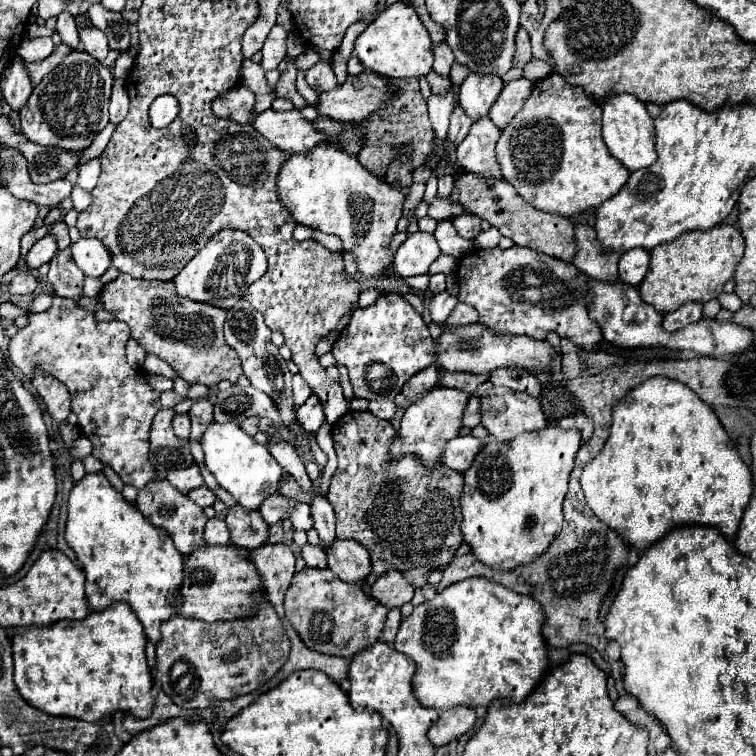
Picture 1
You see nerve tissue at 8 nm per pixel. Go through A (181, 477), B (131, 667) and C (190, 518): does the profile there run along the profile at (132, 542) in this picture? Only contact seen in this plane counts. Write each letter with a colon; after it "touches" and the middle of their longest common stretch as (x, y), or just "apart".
A: apart
B: touches (132, 612)
C: touches (159, 529)

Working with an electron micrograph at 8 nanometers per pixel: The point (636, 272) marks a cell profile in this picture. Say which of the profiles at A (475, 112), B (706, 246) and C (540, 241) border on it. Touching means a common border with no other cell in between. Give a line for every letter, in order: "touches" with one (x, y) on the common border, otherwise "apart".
A: apart
B: touches (647, 270)
C: apart

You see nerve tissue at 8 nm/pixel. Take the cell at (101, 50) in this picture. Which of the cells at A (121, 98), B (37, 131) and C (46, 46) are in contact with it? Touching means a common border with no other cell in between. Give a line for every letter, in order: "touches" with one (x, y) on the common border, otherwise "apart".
A: apart
B: touches (90, 55)
C: apart

